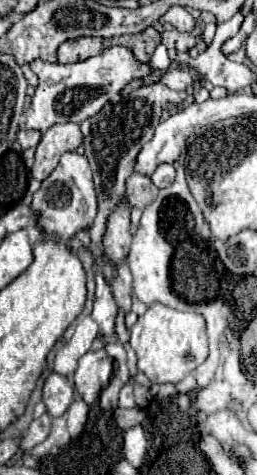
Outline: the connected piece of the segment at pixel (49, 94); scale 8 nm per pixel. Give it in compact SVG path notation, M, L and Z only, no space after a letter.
M113 45L101 51L95 57L89 57L85 61L61 65L61 63L47 63L41 59L35 59L29 63L31 71L39 77L39 85L35 89L35 95L31 97L31 107L27 109L27 129L35 129L45 133L55 123L81 123L87 117L93 117L101 111L101 107L117 95L123 87L127 87L137 77L149 77L153 73L151 63L141 63L135 59L133 51L123 45Z

